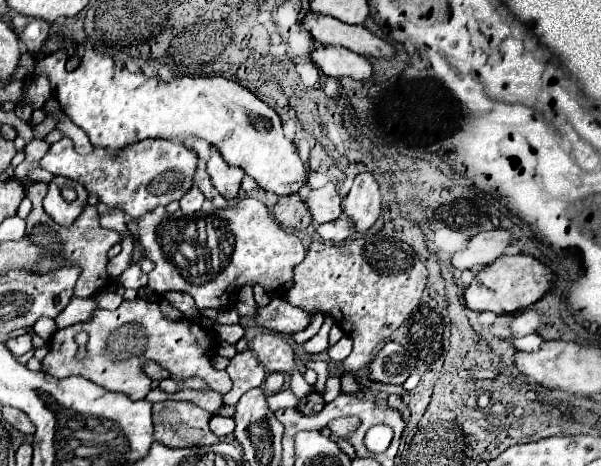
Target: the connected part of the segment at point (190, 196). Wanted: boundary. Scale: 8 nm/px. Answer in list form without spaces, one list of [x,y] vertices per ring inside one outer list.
[[[193,186],[183,198],[181,198],[181,212],[189,218],[193,214],[197,214],[201,208],[203,208],[203,202],[205,202],[205,196],[201,194],[201,190],[197,186]]]

